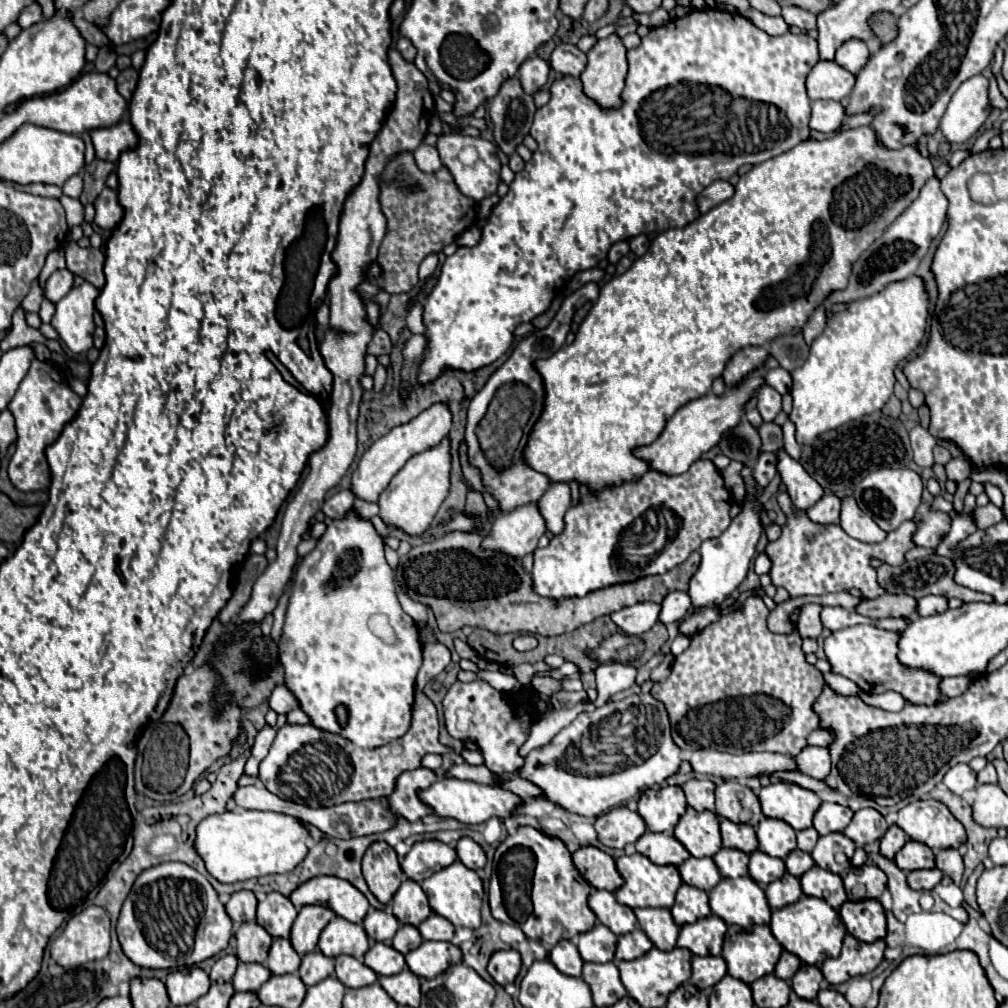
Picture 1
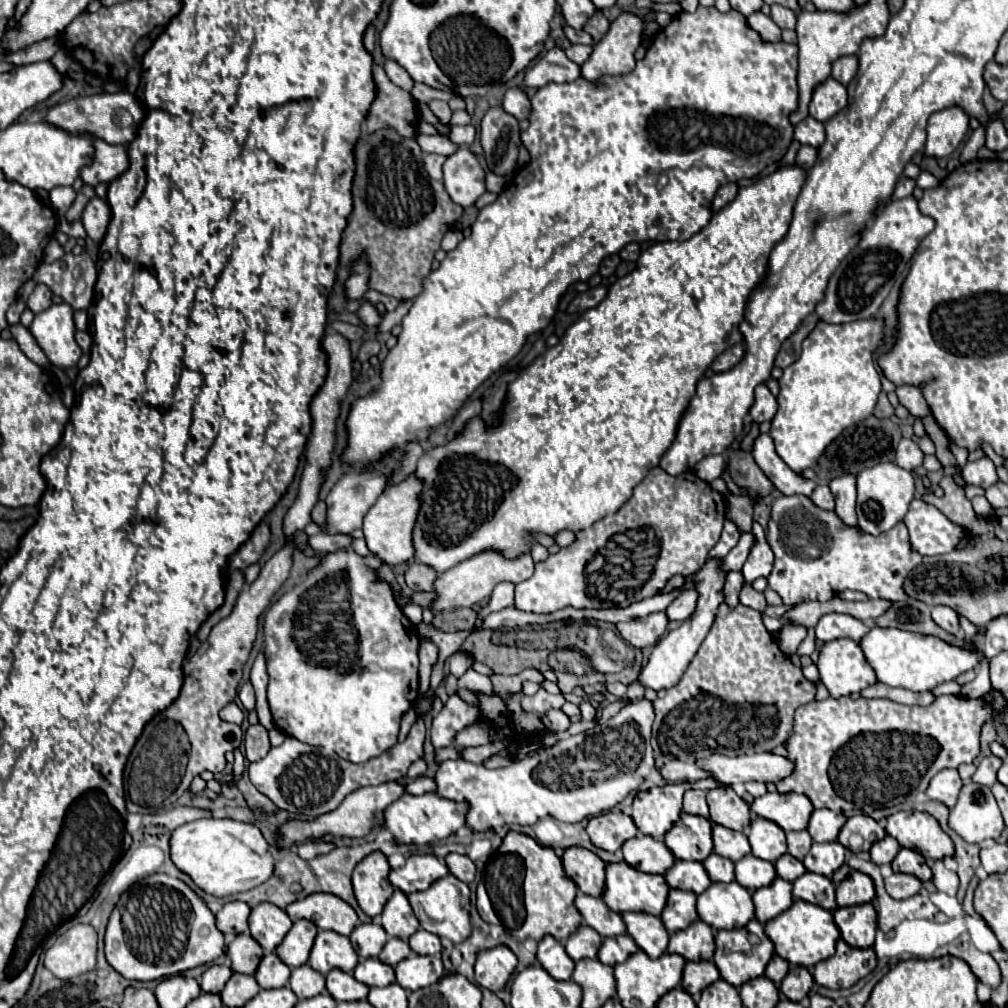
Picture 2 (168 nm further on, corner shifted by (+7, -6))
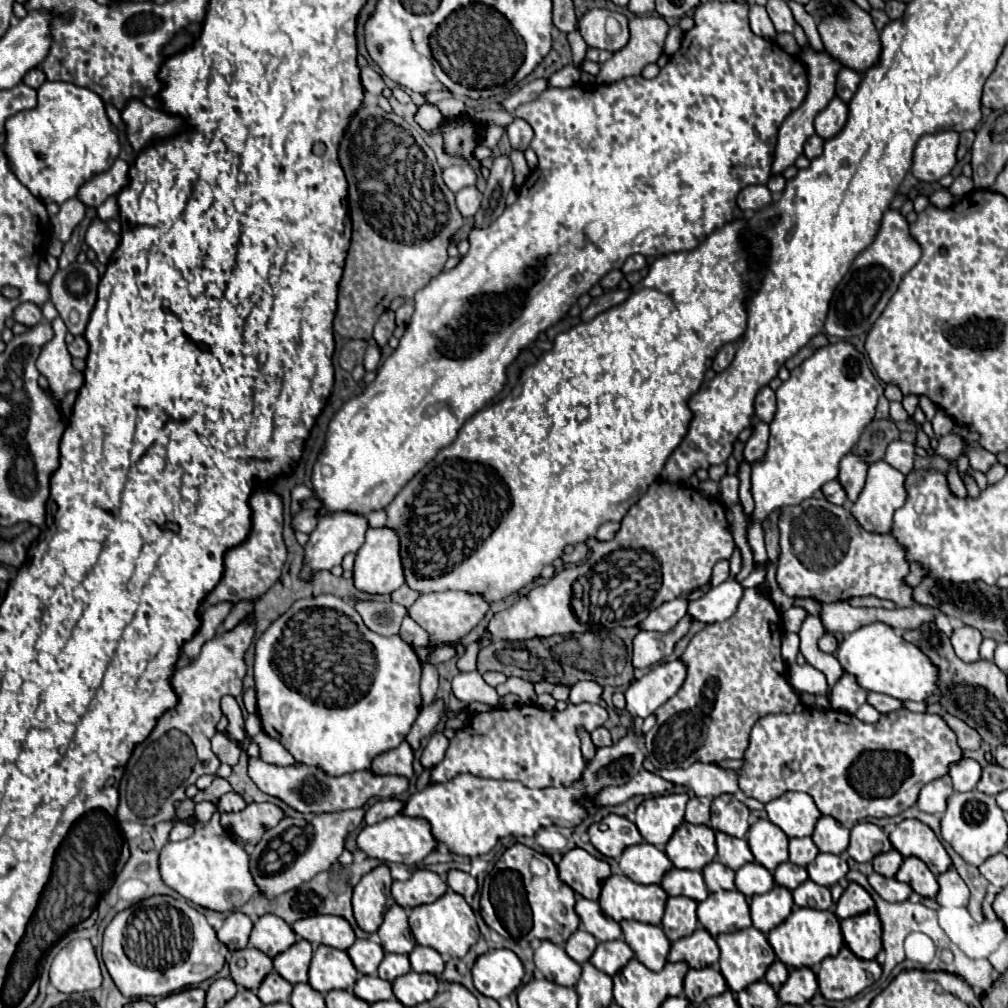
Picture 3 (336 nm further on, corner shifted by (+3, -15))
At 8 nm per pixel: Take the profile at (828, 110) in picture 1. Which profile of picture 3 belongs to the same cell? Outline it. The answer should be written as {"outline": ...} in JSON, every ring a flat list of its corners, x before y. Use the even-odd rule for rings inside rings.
{"outline":[[812,135,806,145,804,145,804,155,808,159,816,159,820,153,822,153,822,145,824,145,824,139,820,139,818,135]]}

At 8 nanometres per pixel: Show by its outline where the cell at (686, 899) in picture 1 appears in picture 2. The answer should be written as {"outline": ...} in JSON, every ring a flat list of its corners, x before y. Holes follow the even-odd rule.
{"outline":[[670,890,666,908,662,912,662,922,668,932,678,932,688,928,692,922,698,920,696,912,696,894,684,890]]}

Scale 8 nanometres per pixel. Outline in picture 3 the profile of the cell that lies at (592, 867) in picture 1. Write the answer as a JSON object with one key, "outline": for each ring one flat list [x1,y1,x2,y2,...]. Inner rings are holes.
{"outline":[[574,847,562,855,562,861,558,863,558,875,578,895,596,901,600,897,602,883,610,877,610,865,592,857,588,851]]}

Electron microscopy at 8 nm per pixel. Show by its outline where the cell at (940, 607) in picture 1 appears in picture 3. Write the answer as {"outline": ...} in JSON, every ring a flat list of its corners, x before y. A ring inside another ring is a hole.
{"outline":[[958,625,954,629,954,635,952,635,952,645,954,645,954,651,960,659,964,659,966,663,974,663,980,659,978,655,978,649,980,649,980,643,982,643,982,635,980,631,976,631,974,627,968,627,968,625]]}

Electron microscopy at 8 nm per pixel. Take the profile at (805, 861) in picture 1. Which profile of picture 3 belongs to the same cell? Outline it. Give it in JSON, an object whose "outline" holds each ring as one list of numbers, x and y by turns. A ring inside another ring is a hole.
{"outline":[[786,861,786,863,780,863,774,871,774,881,782,887,788,887,790,891,796,889,800,883,804,883,808,879,808,873,804,867,796,867,794,863]]}

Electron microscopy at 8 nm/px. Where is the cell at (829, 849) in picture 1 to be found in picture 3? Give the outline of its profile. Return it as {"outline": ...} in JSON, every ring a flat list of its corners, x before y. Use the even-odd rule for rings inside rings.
{"outline":[[818,853,818,857,806,869,808,869,808,875,810,875,810,879,814,883,820,883,824,887,832,887,842,877,846,877,848,863,842,857,838,857,838,855]]}

